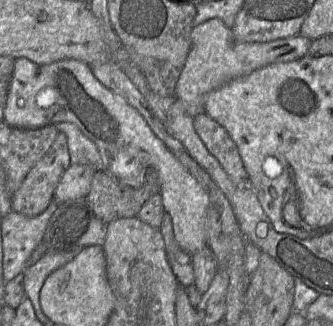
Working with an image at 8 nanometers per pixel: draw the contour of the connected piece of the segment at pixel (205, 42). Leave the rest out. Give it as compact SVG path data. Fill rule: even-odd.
M219 18L199 24L191 30L191 48L175 87L175 96L193 118L205 113L207 95L230 81L249 75L273 63L291 62L307 55L313 40L300 34L265 43L238 42L231 28Z

